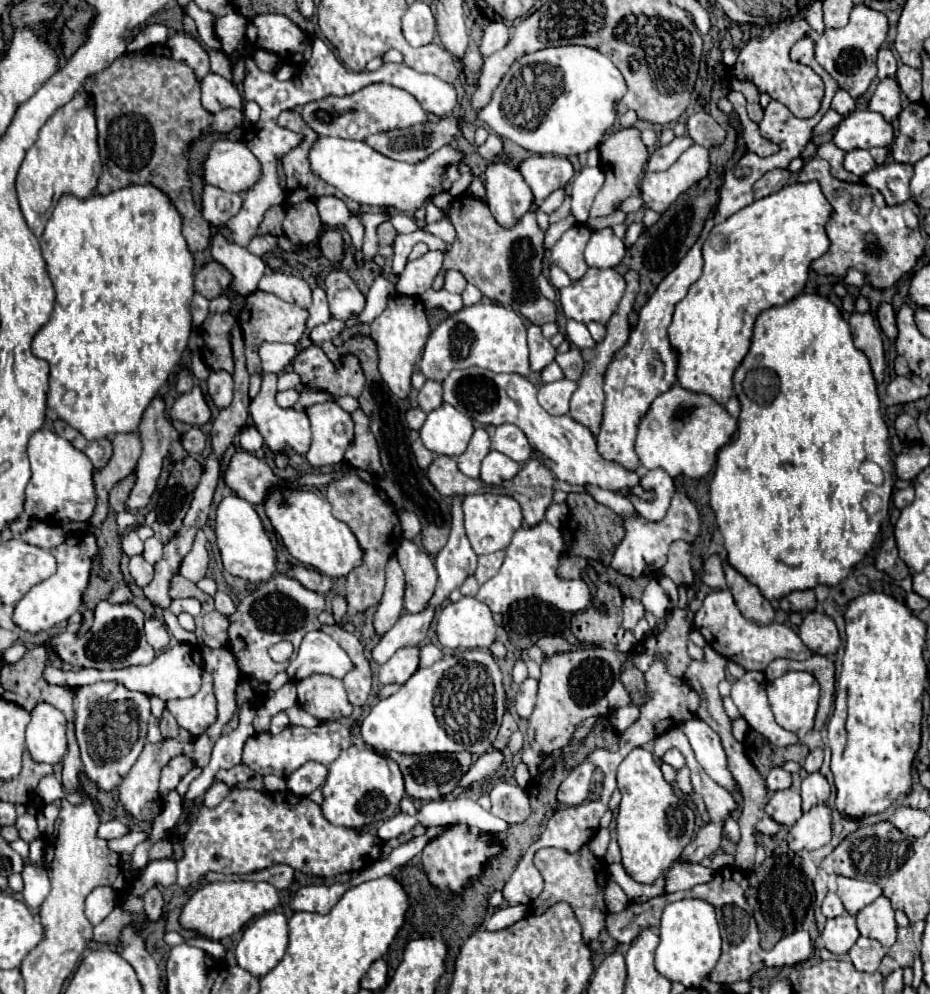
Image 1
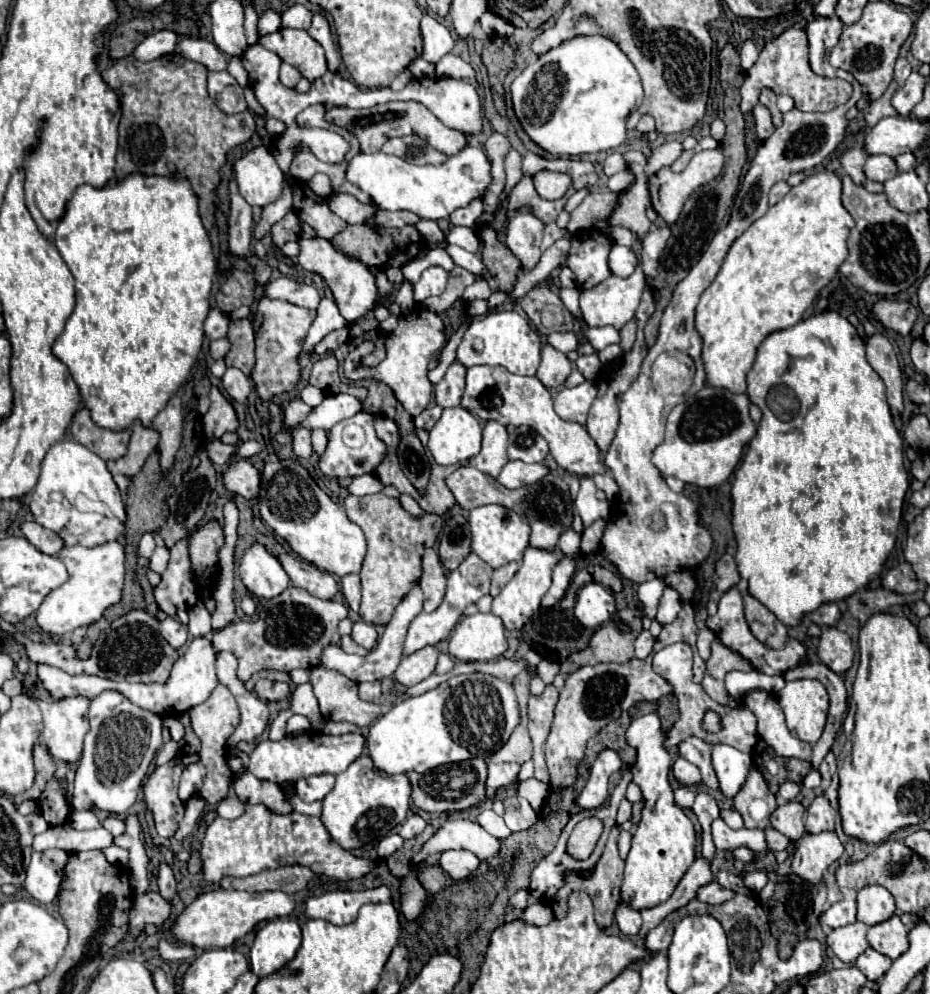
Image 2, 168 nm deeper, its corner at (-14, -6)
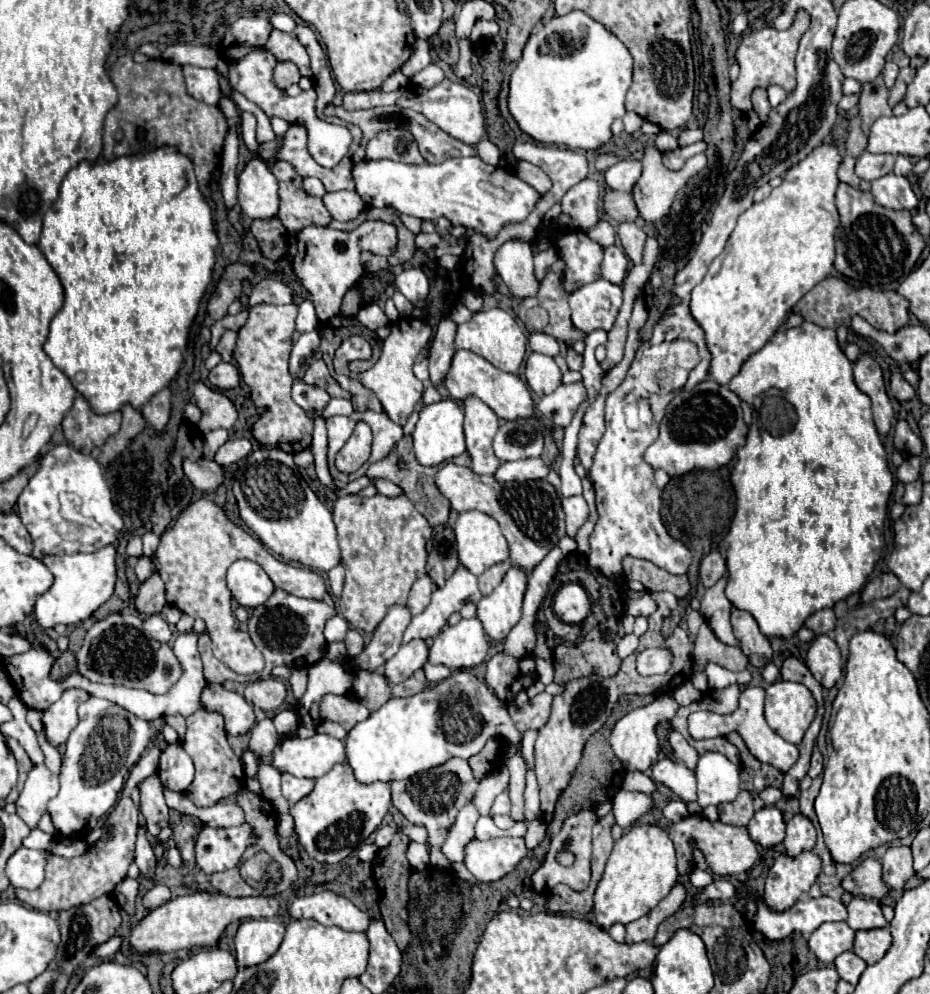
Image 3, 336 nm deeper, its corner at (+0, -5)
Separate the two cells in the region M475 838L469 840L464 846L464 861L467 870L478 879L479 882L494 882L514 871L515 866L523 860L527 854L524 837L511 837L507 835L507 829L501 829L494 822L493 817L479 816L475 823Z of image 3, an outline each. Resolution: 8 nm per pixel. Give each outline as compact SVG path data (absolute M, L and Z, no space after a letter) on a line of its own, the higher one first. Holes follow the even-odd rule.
M479 816L475 823L475 838L478 840L491 840L492 838L507 837L507 829L501 829L494 822L493 817Z
M499 837L491 840L478 840L472 838L464 846L464 861L467 870L478 879L479 882L494 882L514 871L515 866L523 860L527 854L524 837Z

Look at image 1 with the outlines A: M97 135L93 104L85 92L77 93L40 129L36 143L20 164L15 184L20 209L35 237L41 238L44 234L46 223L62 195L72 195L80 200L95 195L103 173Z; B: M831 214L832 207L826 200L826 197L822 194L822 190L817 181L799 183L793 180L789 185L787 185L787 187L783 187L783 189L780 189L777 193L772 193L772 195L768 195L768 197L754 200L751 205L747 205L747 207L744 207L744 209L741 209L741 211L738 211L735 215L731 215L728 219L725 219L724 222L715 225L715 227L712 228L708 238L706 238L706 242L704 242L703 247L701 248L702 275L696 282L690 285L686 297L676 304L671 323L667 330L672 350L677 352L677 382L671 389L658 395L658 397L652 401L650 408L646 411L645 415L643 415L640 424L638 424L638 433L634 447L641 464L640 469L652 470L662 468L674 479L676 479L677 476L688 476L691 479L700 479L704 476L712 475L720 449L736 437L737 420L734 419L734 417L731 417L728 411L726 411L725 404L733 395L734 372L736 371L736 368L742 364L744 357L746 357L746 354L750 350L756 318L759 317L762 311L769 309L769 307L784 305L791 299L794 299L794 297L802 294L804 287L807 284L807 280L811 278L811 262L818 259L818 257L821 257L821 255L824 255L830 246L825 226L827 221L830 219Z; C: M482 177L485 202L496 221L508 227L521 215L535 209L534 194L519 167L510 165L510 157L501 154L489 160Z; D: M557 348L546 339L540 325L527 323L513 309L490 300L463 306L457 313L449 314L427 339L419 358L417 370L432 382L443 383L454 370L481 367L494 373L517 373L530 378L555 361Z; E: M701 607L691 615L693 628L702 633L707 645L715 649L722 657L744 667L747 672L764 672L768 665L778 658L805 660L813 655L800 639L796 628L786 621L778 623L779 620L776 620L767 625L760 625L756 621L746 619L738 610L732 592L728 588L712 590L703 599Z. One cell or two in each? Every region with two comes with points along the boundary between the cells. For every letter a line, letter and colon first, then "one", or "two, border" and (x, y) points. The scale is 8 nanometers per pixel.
A: one
B: two, border (676, 383), (679, 383), (688, 390), (708, 394), (724, 406)
C: one
D: two, border (528, 323), (526, 326), (528, 361), (529, 367), (534, 373)
E: one

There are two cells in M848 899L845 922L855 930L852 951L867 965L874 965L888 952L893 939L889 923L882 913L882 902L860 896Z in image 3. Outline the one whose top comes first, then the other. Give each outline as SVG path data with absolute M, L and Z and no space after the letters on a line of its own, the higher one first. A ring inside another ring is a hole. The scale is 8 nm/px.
M850 896L847 900L846 923L852 930L870 930L873 928L884 928L889 925L882 913L882 902L860 897Z
M888 926L870 930L857 930L855 931L852 951L866 961L867 965L874 965L888 952L892 939Z

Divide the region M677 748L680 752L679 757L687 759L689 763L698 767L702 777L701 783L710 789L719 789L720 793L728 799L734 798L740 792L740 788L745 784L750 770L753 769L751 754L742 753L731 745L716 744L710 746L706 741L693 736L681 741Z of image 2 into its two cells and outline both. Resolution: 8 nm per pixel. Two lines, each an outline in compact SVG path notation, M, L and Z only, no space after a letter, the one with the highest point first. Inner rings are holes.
M693 736L681 741L680 744L677 745L677 748L680 752L679 757L687 759L689 763L698 767L702 777L701 783L710 789L718 790L718 778L716 777L716 772L711 761L713 746Z
M716 744L712 748L711 761L720 793L725 798L734 798L753 769L751 754L742 753L731 745Z

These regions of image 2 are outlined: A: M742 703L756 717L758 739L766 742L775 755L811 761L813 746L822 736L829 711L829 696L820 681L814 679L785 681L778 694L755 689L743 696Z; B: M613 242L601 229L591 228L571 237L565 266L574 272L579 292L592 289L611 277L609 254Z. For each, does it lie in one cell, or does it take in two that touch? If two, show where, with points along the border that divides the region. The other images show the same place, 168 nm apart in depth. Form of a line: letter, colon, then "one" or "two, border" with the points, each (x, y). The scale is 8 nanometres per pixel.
A: two, border (775, 694), (775, 700), (783, 713), (789, 732), (812, 746)
B: one

